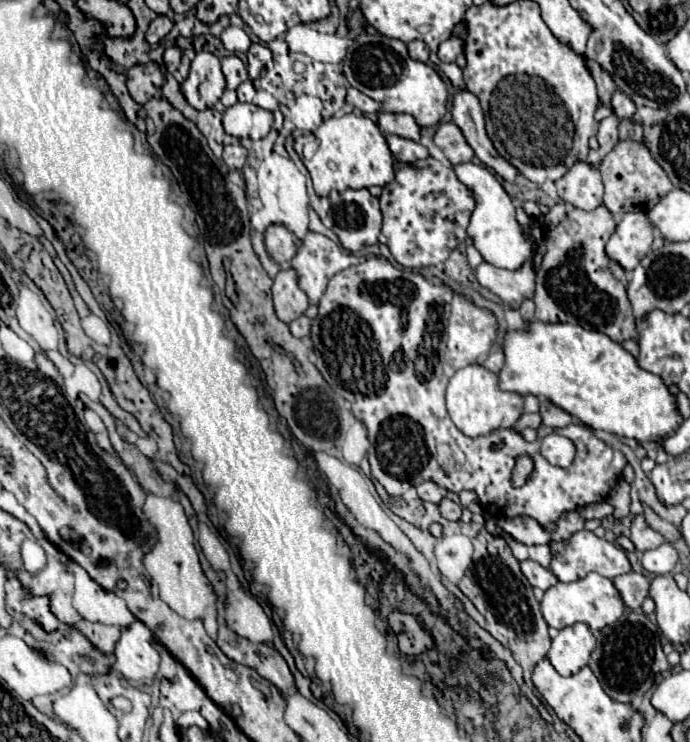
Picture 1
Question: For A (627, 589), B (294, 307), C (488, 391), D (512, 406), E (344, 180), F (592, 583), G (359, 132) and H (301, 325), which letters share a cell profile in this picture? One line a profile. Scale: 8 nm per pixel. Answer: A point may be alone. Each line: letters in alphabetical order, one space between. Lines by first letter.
A
B
C D
E G
F
H

